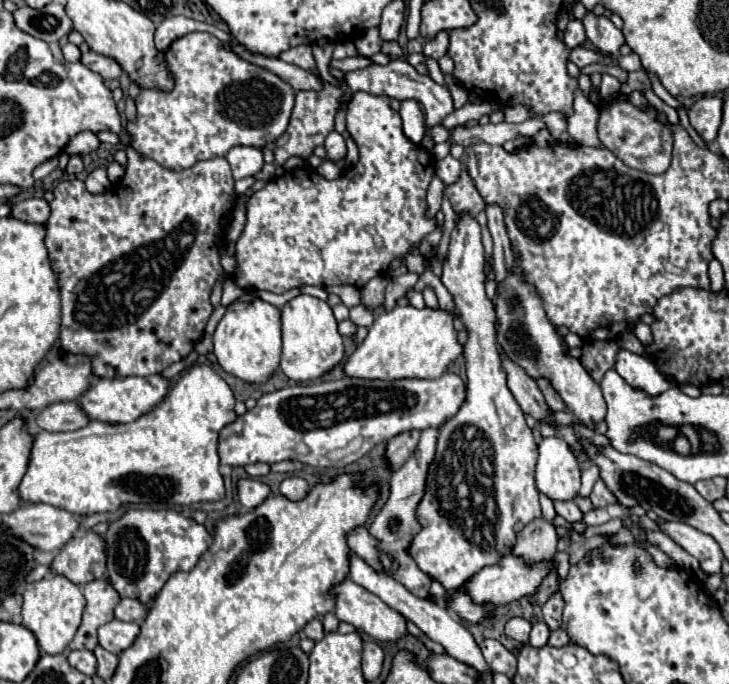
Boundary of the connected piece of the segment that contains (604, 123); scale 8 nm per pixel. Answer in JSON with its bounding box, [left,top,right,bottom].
[598,100,672,174]

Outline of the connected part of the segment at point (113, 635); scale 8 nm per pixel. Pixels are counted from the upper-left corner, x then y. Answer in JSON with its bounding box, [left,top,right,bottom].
[98,620,140,654]

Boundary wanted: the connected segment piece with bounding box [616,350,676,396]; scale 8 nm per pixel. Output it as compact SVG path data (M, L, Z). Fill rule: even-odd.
M620 350L616 356L616 372L636 390L646 392L648 396L658 396L668 388L674 388L676 382L662 374L654 362L636 356L628 350Z

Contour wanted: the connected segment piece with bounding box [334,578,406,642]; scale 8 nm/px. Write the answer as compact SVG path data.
M346 578L342 584L338 584L334 588L334 592L336 592L334 614L338 616L338 620L352 624L358 632L364 632L366 636L380 640L380 642L394 642L406 634L406 618L400 612L396 612L394 608L390 608L388 604L384 604L378 596L374 596L366 588L354 584L350 578Z

